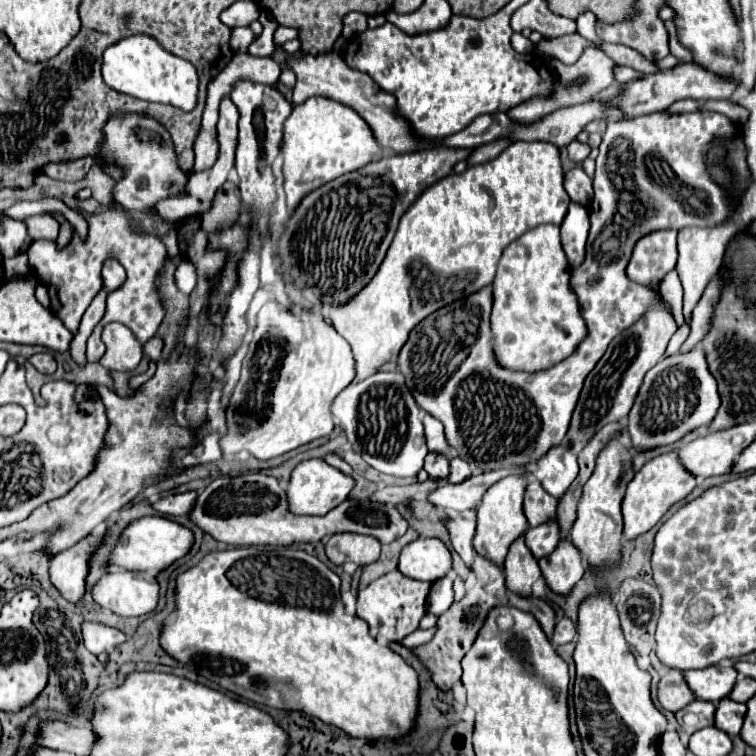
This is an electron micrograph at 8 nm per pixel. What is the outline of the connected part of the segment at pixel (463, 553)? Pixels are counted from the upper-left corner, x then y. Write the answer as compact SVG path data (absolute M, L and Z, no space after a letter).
M449 518L447 520L447 528L451 532L451 542L455 552L463 558L463 562L467 564L467 568L473 568L473 558L475 558L475 550L473 550L473 532L475 532L475 520L465 520L465 518Z

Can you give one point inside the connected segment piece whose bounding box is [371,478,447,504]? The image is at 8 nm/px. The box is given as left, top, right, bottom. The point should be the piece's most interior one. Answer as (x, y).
(390, 494)

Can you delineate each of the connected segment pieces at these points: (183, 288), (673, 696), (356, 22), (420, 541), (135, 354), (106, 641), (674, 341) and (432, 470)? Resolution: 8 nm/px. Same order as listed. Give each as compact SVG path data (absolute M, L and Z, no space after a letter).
M185 260L185 262L175 270L175 284L177 284L179 292L183 292L183 294L189 296L191 290L193 290L193 286L195 286L195 282L197 282L195 266Z
M669 668L669 670L665 672L665 676L659 680L659 686L657 686L657 698L659 698L661 706L663 706L665 710L671 710L671 712L677 712L677 710L681 710L687 702L691 702L693 694L691 694L691 690L687 688L681 670Z
M351 12L345 16L345 28L343 28L343 36L350 40L357 34L361 34L363 30L367 30L367 16L359 14L359 12Z
M417 538L401 550L397 568L409 578L435 582L447 576L451 566L451 552L439 538Z
M107 324L103 328L103 342L107 346L101 366L107 370L133 370L143 356L143 346L135 340L131 330L123 324Z
M93 622L83 624L83 638L85 638L87 650L93 652L95 656L113 650L115 646L119 646L127 640L127 636L123 632L103 626L103 624L93 624Z
M684 322L683 325L677 329L675 334L669 341L663 358L677 353L683 342L687 339L689 333L690 333L690 325Z
M429 452L427 458L425 458L425 470L433 478L447 476L449 474L449 460L447 460L447 456L437 454L437 452Z

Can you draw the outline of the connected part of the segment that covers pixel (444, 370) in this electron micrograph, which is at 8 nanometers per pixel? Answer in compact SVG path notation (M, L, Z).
M691 112L691 114L647 114L647 116L637 116L637 118L631 118L631 120L621 120L621 122L609 122L607 124L607 132L603 136L603 142L599 146L599 156L597 156L597 170L595 170L595 180L593 180L593 188L595 188L595 196L593 196L593 202L591 202L591 232L589 232L589 240L587 240L587 254L585 254L585 262L577 268L577 270L571 270L571 282L569 286L573 286L573 292L577 294L577 300L579 300L579 306L581 306L581 316L585 318L585 326L589 326L589 334L585 336L585 342L581 342L581 346L577 346L577 350L565 358L565 362L559 362L557 366L551 366L549 370L541 370L537 374L525 374L525 372L515 372L515 370L505 370L505 366L497 366L497 360L493 358L493 332L491 332L491 326L489 326L489 316L491 316L491 308L493 308L493 302L491 302L491 292L493 292L493 286L485 286L485 290L477 290L477 294L469 294L457 302L453 302L451 306L443 306L441 310L433 312L429 318L421 320L409 334L409 340L405 342L405 346L401 348L401 354L399 354L399 370L405 374L407 378L407 386L411 388L411 394L415 396L417 404L427 410L429 414L433 414L437 420L443 422L445 426L445 436L447 436L447 442L457 450L457 454L461 458L465 458L467 462L471 464L477 464L481 470L495 470L495 468L501 468L501 466L525 466L529 470L535 468L535 462L555 444L559 444L567 430L569 430L569 422L571 422L571 414L577 406L577 400L579 400L579 392L583 388L583 382L587 378L587 374L595 368L595 364L599 362L599 358L605 354L609 342L621 334L625 328L629 328L637 318L643 316L645 312L645 306L649 306L653 302L653 294L637 284L637 282L631 282L625 274L625 266L631 258L631 250L637 242L637 238L653 232L653 230L665 230L665 228L685 228L685 226L717 226L717 224L723 224L729 216L731 216L731 210L733 210L733 202L729 198L729 192L725 192L719 184L715 184L711 180L711 176L707 174L705 170L705 162L703 162L703 156L705 152L709 150L713 138L729 138L729 136L737 136L737 140L733 144L729 144L729 166L735 170L735 176L737 176L737 184L735 184L735 194L741 196L747 186L749 186L749 168L747 168L747 162L745 162L745 144L743 144L743 136L741 136L741 130L739 126L735 126L727 116L719 114L719 112Z

